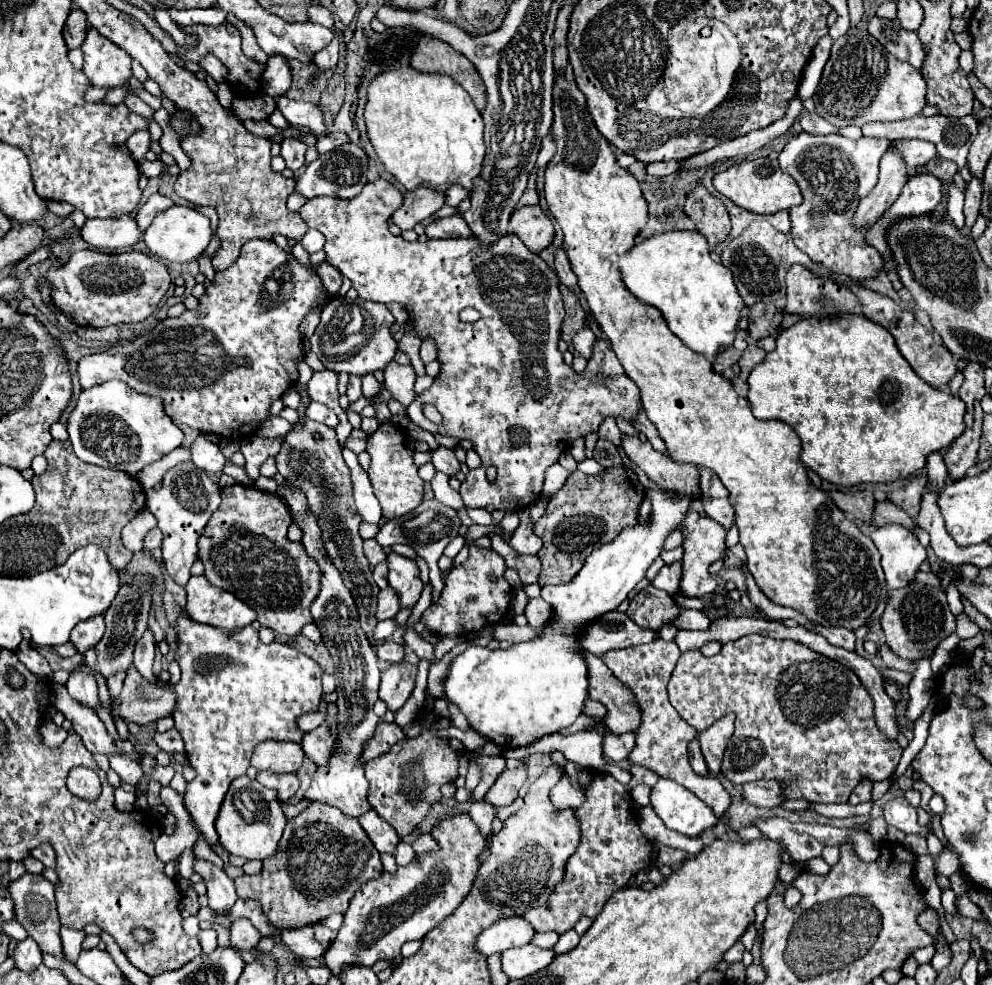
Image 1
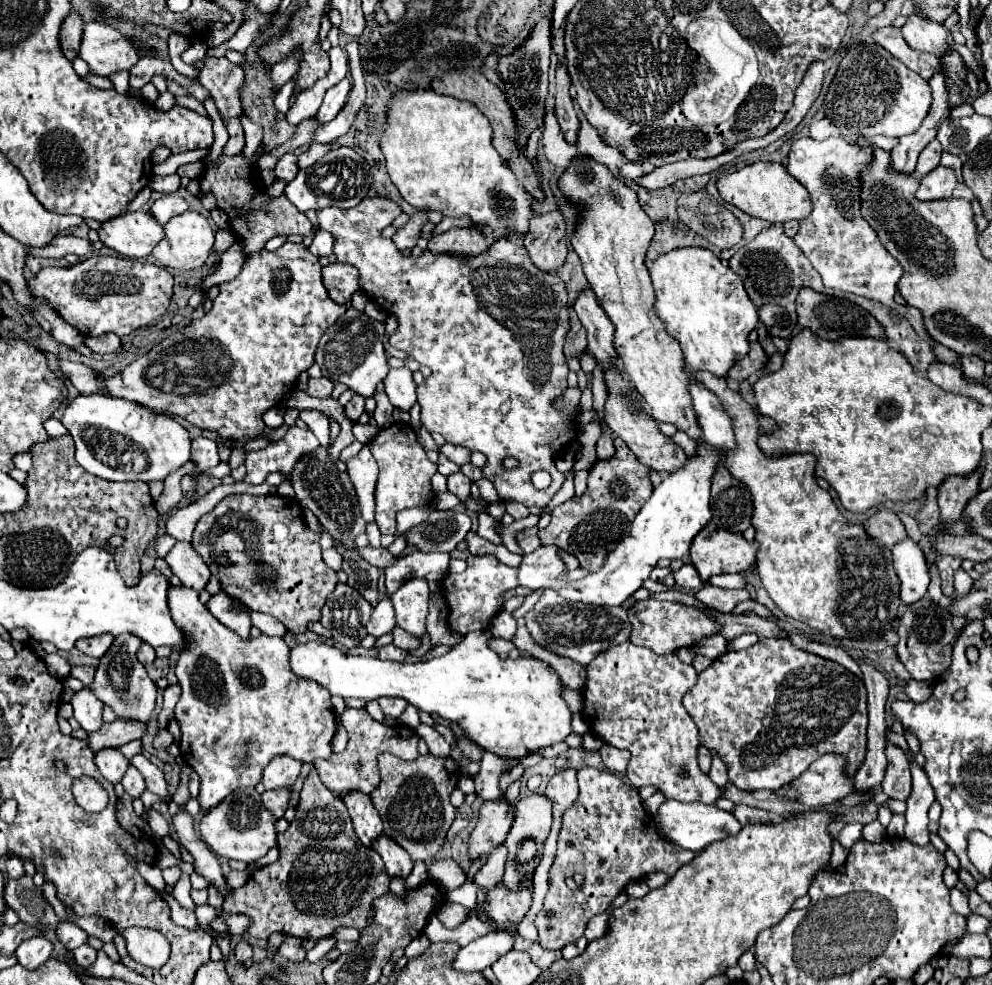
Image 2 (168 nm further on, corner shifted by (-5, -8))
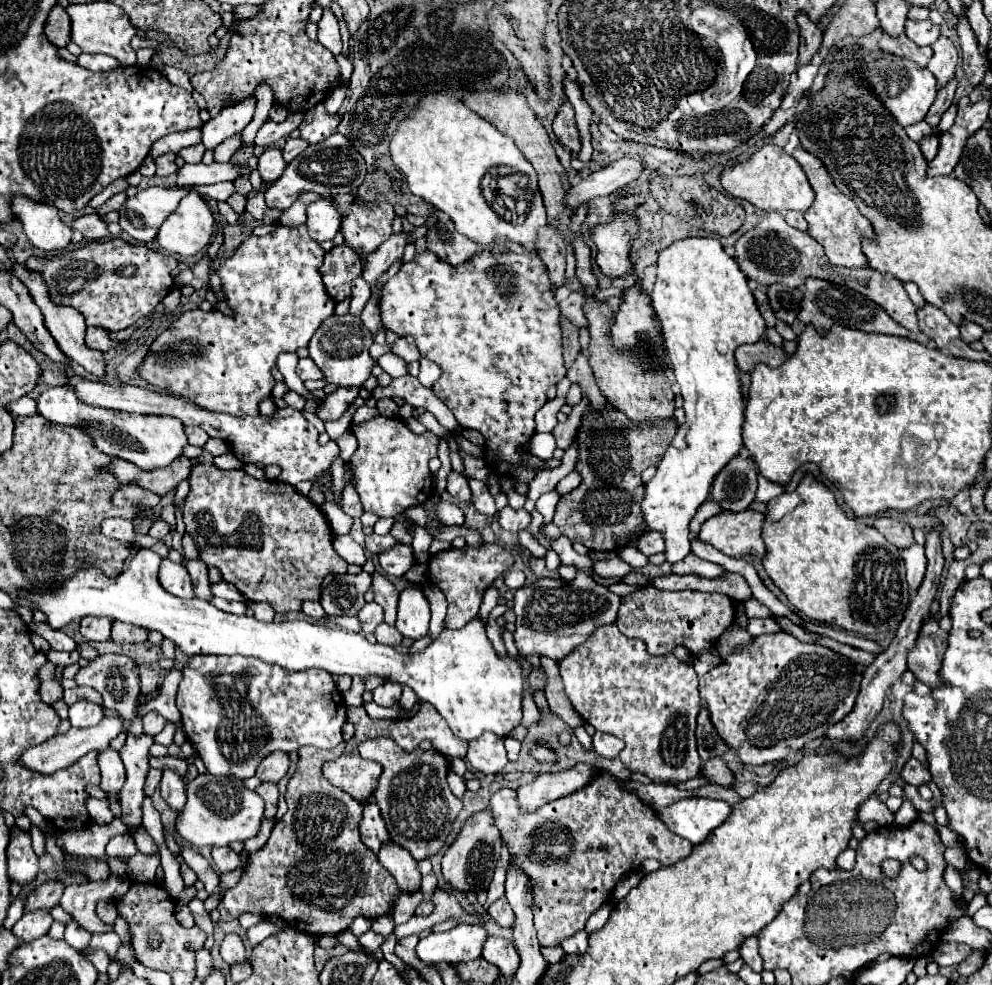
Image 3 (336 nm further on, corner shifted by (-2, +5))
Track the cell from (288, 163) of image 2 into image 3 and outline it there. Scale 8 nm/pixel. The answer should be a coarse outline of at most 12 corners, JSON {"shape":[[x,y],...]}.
{"shape":[[268,148],[258,158],[264,182],[282,176],[286,162],[278,148]]}

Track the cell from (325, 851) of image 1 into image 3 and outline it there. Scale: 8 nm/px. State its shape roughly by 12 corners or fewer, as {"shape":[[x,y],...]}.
{"shape":[[304,746],[224,906],[336,936],[398,900],[362,804]]}

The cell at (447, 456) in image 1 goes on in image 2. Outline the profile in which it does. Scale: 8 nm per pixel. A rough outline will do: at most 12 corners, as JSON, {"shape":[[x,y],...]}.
{"shape":[[461,471],[447,477],[449,491],[461,499],[469,497],[471,481]]}

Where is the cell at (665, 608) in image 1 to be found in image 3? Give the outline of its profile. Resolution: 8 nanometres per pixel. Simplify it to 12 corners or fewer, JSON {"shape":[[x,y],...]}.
{"shape":[[644,586],[616,626],[654,656],[714,648],[734,622],[724,594]]}

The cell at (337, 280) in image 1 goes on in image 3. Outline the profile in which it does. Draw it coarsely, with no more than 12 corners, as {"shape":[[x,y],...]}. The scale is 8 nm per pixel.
{"shape":[[346,244],[334,246],[318,268],[334,302],[350,296],[362,276],[362,258]]}

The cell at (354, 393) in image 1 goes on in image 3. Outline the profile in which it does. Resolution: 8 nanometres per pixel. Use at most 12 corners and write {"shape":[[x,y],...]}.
{"shape":[[358,388],[332,392],[316,416],[338,420],[358,396]]}

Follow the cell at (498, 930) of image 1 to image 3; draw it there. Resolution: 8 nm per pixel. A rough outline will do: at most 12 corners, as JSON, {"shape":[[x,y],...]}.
{"shape":[[458,924],[420,938],[416,956],[458,964],[480,956],[486,930]]}

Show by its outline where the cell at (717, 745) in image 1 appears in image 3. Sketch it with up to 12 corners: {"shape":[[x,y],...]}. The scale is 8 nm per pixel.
{"shape":[[722,758],[704,762],[700,776],[724,788],[734,786],[734,772]]}

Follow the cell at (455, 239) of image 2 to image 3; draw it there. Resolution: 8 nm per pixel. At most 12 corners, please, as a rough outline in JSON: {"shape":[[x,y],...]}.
{"shape":[[436,222],[426,234],[430,252],[452,266],[478,252],[454,222]]}

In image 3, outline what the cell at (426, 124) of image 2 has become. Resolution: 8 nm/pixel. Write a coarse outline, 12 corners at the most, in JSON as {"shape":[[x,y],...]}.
{"shape":[[448,94],[390,142],[410,192],[480,246],[532,246],[532,164]]}

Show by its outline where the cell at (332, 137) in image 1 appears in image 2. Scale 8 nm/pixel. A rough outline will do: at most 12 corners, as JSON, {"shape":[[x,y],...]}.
{"shape":[[313,143],[309,151],[299,155],[301,169],[311,167],[325,157],[333,143],[329,145]]}

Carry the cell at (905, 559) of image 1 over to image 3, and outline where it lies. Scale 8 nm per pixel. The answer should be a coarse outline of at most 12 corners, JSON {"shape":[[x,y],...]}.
{"shape":[[912,544],[902,552],[906,580],[912,590],[926,572],[924,546]]}

